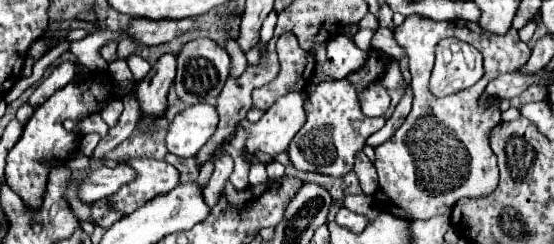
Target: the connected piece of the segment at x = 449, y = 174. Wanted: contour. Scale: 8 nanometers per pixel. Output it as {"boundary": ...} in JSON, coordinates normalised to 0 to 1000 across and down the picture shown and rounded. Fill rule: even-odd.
{"boundary":[[[736,66],[715,123],[715,172],[729,189],[740,303],[744,303],[744,451],[715,549],[679,607],[679,697],[686,779],[733,869],[736,902],[773,902],[794,877],[809,877],[830,811],[870,811],[899,762],[895,639],[881,590],[881,541],[903,500],[899,443],[870,443],[859,426],[877,344],[903,303],[928,295],[949,262],[957,197],[939,164],[935,123],[921,123],[910,148],[874,123],[859,90],[845,82],[801,82],[787,90],[765,66]],[[819,148],[845,172],[874,230],[877,303],[838,377],[787,402],[773,369],[776,279],[783,270],[783,189],[791,164]]]}

